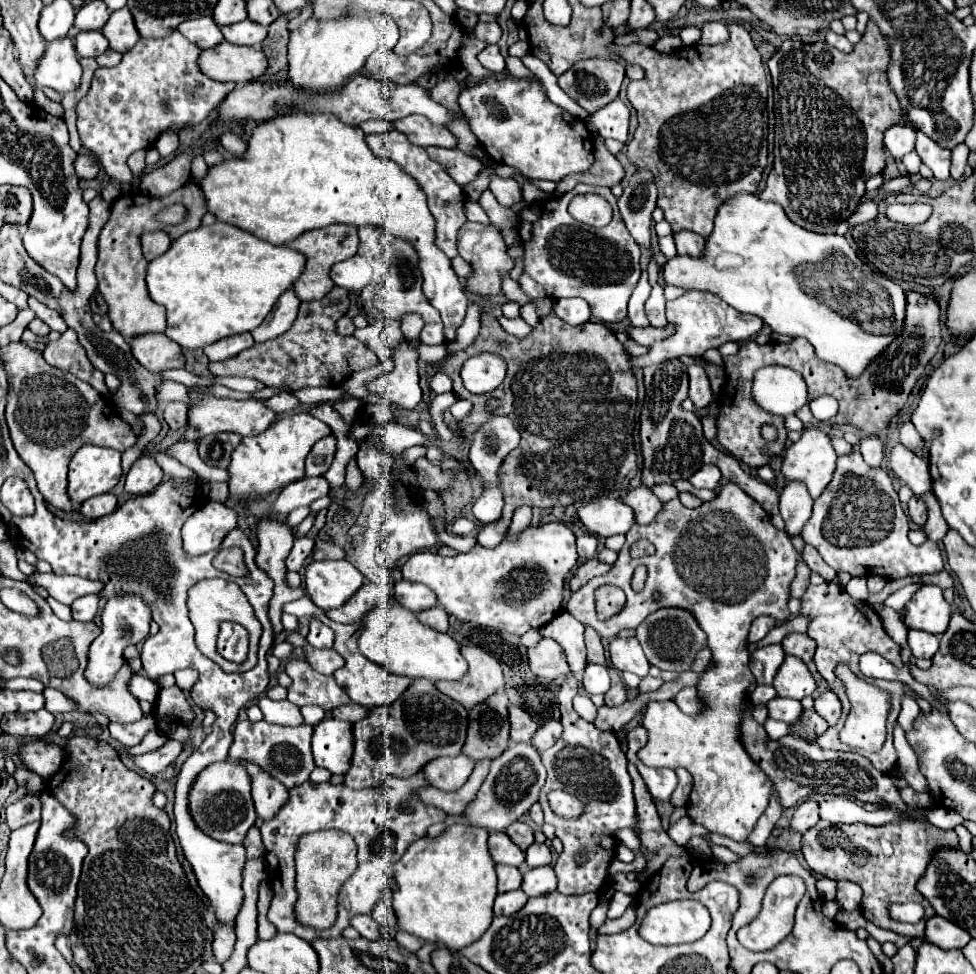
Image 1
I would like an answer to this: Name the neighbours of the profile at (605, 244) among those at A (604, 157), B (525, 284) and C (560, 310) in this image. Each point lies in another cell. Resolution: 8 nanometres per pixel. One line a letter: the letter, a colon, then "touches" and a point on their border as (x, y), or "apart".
A: touches (580, 183)
B: touches (536, 282)
C: touches (581, 299)

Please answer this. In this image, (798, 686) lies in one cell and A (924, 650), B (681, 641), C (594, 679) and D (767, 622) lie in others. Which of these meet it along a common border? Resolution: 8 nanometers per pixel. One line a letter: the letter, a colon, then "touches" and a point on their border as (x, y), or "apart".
A: apart
B: apart
C: apart
D: apart

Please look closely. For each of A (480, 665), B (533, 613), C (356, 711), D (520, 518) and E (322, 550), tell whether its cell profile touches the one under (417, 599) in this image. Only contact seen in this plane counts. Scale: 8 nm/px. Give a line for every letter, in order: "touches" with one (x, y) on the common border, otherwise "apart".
A: apart
B: touches (426, 586)
C: apart
D: apart
E: apart

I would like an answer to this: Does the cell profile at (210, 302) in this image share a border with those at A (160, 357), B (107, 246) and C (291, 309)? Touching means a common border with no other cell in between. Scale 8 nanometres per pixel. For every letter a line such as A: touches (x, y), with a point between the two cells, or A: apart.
A: touches (172, 340)
B: touches (153, 300)
C: touches (271, 310)

